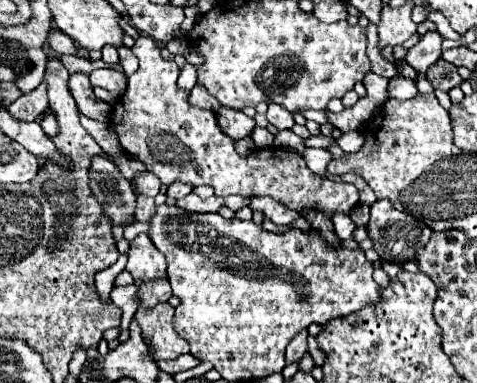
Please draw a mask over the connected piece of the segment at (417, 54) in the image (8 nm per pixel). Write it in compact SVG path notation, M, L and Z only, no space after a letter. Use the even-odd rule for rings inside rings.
M427 31L415 47L409 49L407 53L407 63L417 71L417 73L427 73L427 69L439 61L441 57L441 41L443 37L437 31Z

